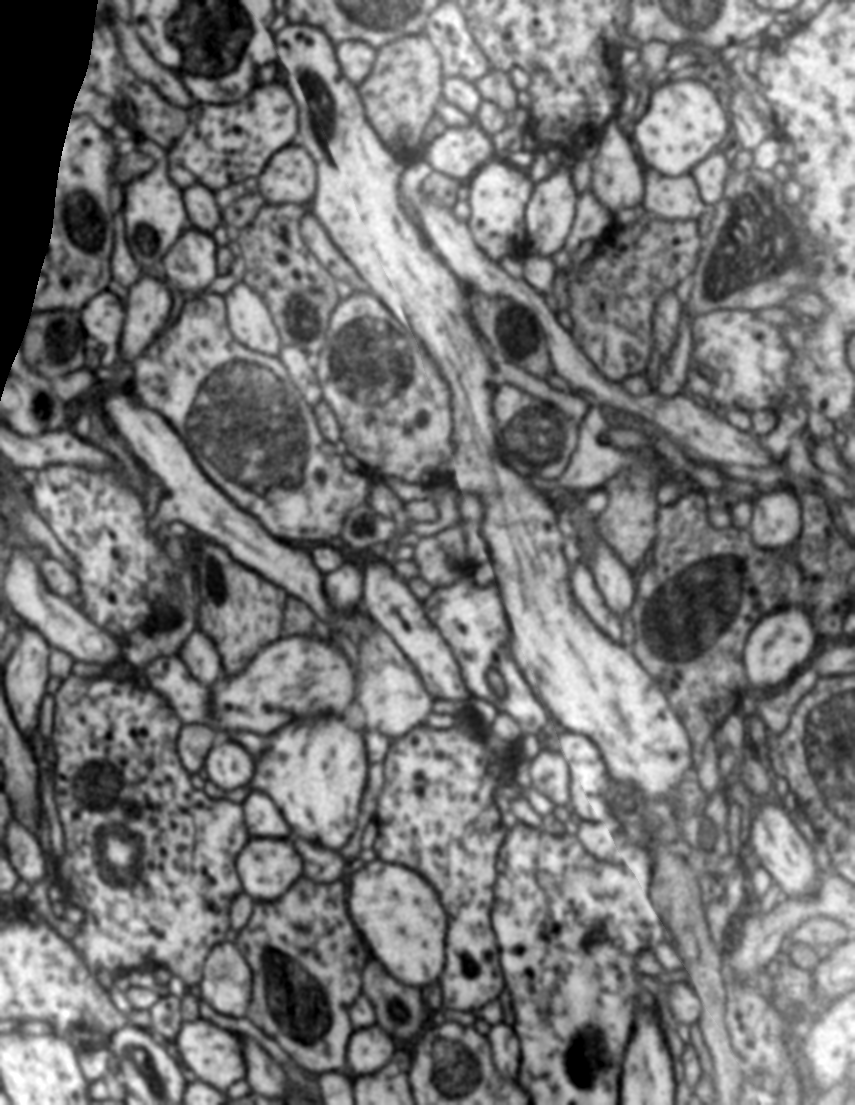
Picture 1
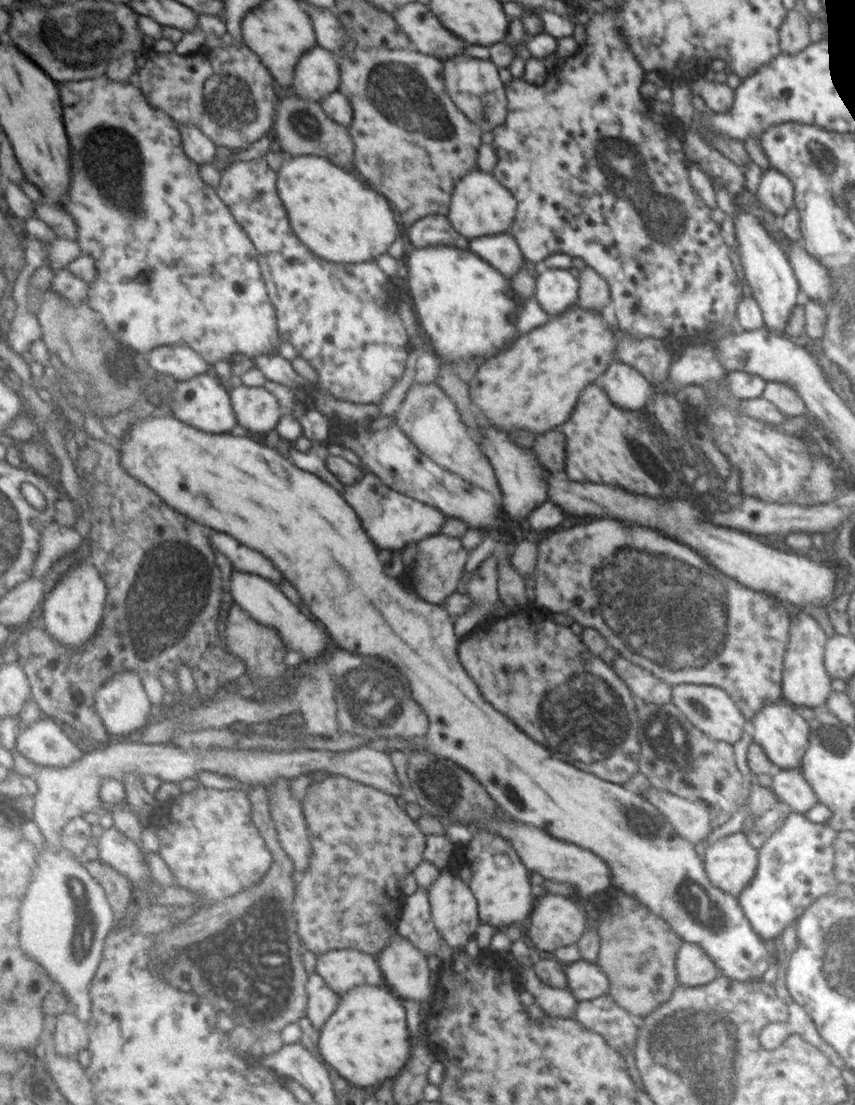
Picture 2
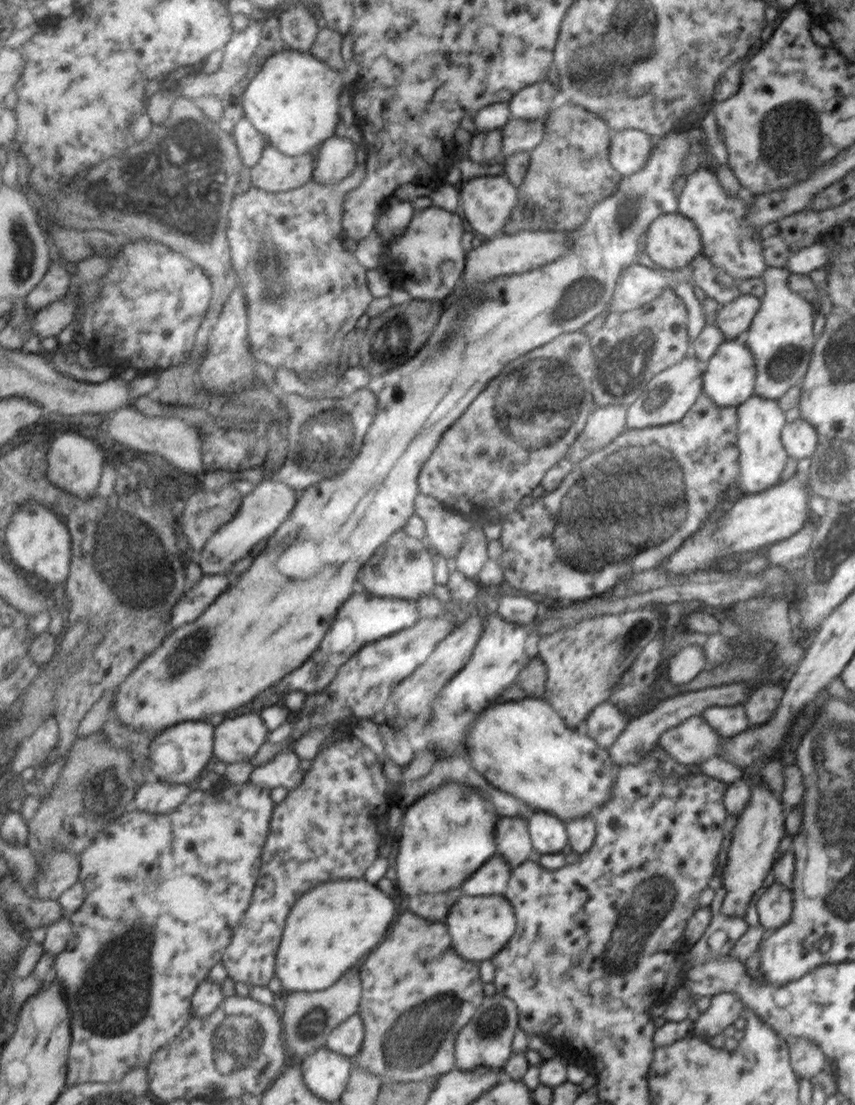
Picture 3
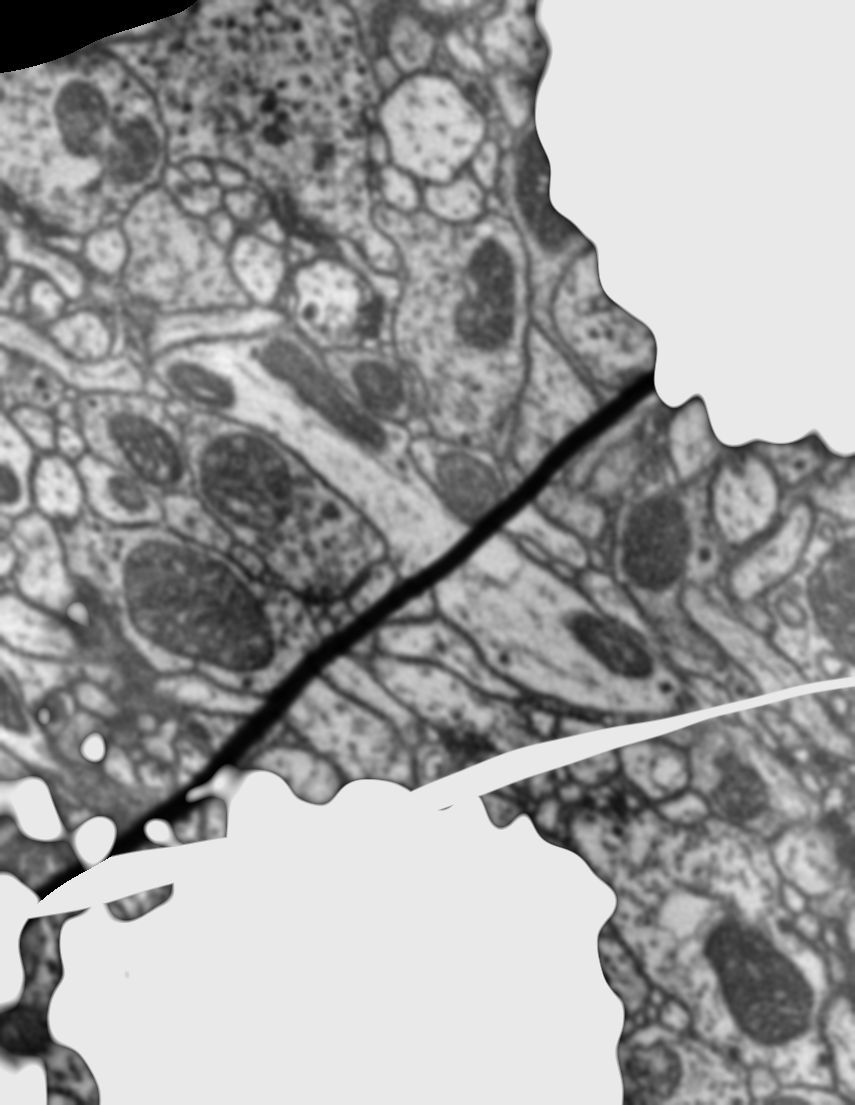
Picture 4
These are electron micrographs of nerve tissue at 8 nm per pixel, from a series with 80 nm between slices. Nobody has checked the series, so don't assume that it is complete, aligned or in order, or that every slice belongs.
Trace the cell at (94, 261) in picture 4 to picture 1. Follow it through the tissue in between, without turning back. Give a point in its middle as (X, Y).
(356, 58)

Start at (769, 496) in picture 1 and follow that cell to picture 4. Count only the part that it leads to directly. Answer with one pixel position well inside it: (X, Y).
(697, 432)

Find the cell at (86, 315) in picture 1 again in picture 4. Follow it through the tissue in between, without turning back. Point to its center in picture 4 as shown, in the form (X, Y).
(0, 557)

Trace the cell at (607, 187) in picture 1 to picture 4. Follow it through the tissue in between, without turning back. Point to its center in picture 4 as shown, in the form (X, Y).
(398, 190)

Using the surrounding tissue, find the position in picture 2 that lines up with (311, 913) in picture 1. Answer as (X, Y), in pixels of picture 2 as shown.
(422, 186)

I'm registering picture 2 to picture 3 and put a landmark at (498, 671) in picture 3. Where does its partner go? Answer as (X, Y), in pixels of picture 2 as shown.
(522, 454)

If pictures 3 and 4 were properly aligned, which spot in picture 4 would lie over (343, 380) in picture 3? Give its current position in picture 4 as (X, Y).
(439, 426)

